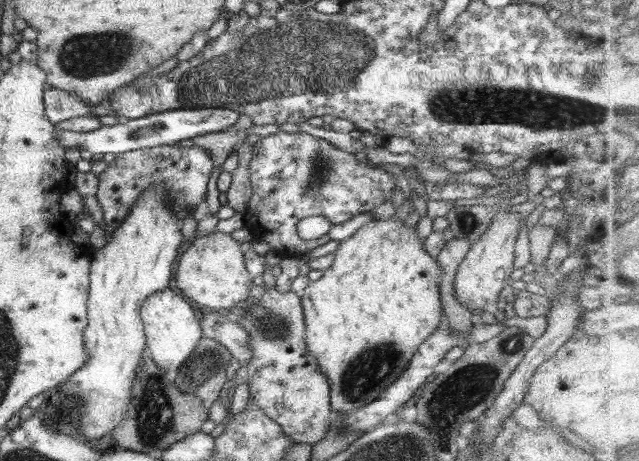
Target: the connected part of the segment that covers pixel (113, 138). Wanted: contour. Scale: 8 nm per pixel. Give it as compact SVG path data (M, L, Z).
M191 108L174 109L143 116L142 118L127 119L118 124L100 128L90 132L70 132L55 128L57 139L63 144L65 150L72 146L88 150L92 154L119 155L126 151L149 149L157 146L175 145L180 140L192 139L194 136L220 132L236 124L240 113L230 108Z

